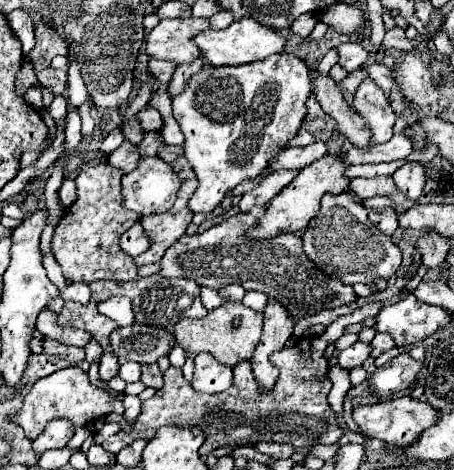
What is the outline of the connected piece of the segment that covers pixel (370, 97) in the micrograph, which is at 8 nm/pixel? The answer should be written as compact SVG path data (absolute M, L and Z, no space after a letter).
M369 78L355 92L353 108L365 118L365 126L371 130L369 146L383 144L391 138L391 128L395 124L395 114L391 110L387 94Z

